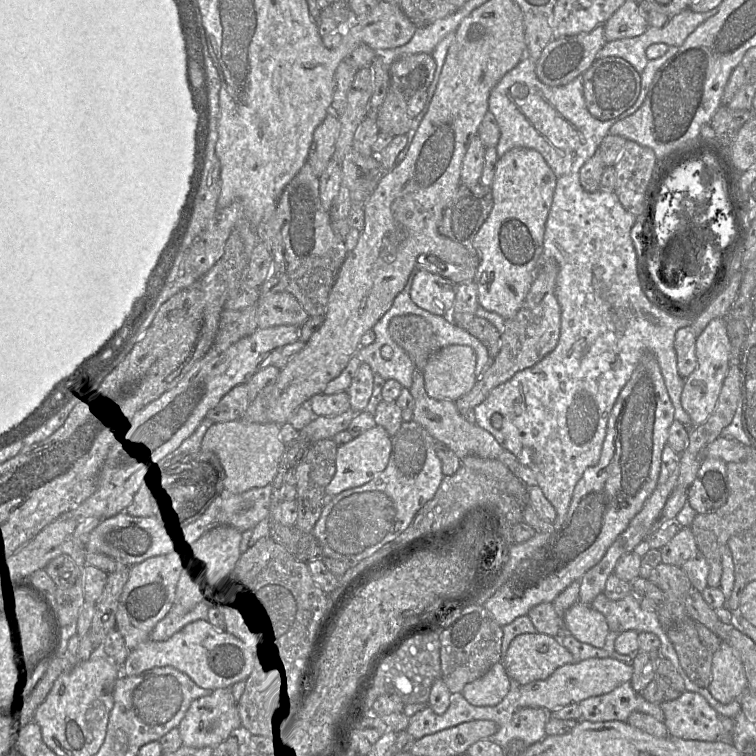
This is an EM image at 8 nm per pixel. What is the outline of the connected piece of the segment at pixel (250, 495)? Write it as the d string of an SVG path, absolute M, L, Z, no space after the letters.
M272 484L264 487L255 487L249 489L240 494L233 494L230 491L224 489L221 494L211 503L203 515L191 526L182 529L172 529L176 531L176 547L175 548L186 548L189 550L192 548L207 532L218 526L232 526L244 532L248 529L253 529L263 519L271 516L272 507L274 505L274 489Z

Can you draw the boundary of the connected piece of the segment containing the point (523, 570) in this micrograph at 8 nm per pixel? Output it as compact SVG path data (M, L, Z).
M645 353L619 393L608 419L599 462L588 467L577 482L563 525L551 534L542 547L523 560L508 580L484 601L483 606L499 626L503 627L517 617L527 615L531 608L540 603L552 603L571 583L580 581L590 568L601 561L609 547L626 530L655 490L660 474L662 451L667 444L668 430L674 420L674 406L658 361L652 353Z

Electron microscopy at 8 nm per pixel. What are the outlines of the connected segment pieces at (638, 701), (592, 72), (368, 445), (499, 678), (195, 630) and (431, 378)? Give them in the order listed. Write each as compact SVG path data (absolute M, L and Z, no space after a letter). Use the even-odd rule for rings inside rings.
M624 682L609 693L584 699L578 706L582 720L591 722L627 722L633 711L649 714L660 722L665 720L660 704L647 701L633 689L631 682Z
M619 56L597 58L582 75L584 98L589 112L599 120L609 120L624 113L638 99L641 92L641 74Z
M380 425L366 430L337 447L336 471L325 488L325 494L335 496L344 490L362 486L379 475L387 466L391 454L391 436Z
M500 661L483 676L467 683L461 693L473 706L494 706L506 696L509 687L510 678Z
M196 620L165 641L149 639L130 650L121 666L121 676L136 676L154 667L171 666L188 675L199 687L214 691L245 681L252 671L254 658L235 636L217 630L207 620Z
M454 344L440 348L430 356L422 370L427 394L438 400L458 400L476 384L475 367L476 352L470 346Z

